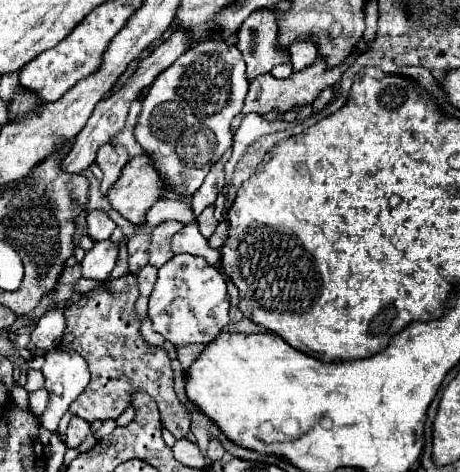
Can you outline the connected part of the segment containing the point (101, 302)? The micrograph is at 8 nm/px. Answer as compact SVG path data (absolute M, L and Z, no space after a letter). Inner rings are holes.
M128 273L120 279L106 281L100 289L82 295L78 303L66 307L66 335L62 337L60 347L80 353L92 375L86 391L70 403L70 411L88 423L96 419L118 419L132 405L132 395L136 391L144 391L158 403L164 427L180 439L190 431L192 413L180 403L174 391L172 359L166 349L148 345L140 335L140 321L134 313L138 297L136 275Z

